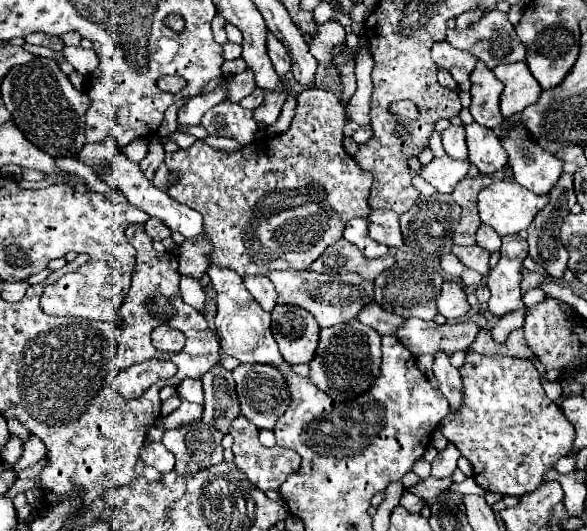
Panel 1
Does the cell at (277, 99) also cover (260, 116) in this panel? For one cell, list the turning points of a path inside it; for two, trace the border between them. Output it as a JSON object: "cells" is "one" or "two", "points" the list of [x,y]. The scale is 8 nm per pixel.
{"cells":"one","points":[[272,112]]}

